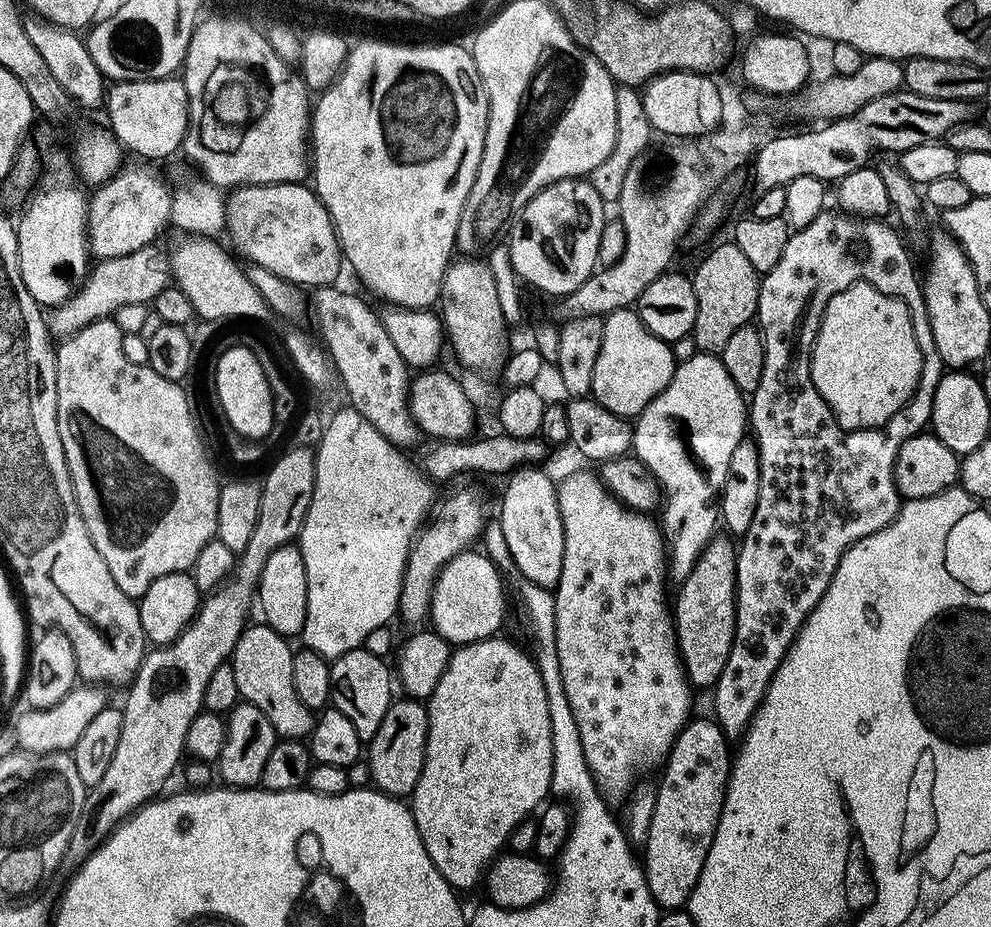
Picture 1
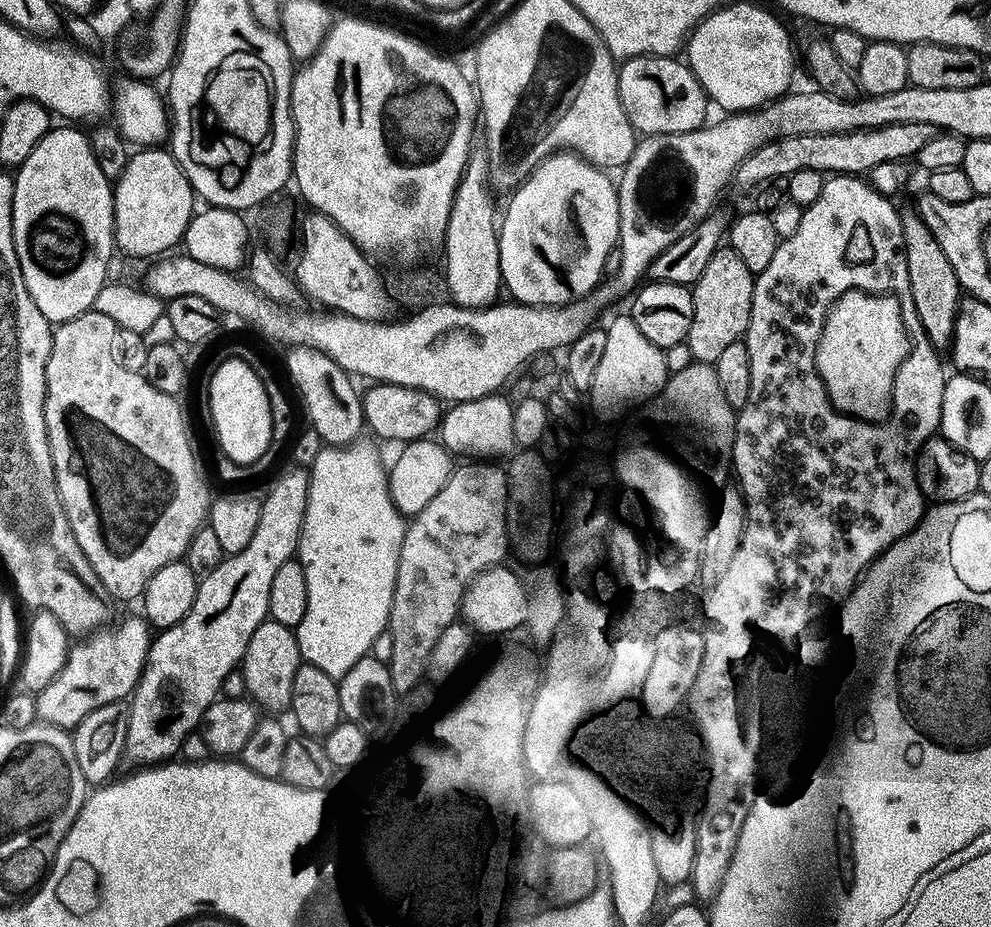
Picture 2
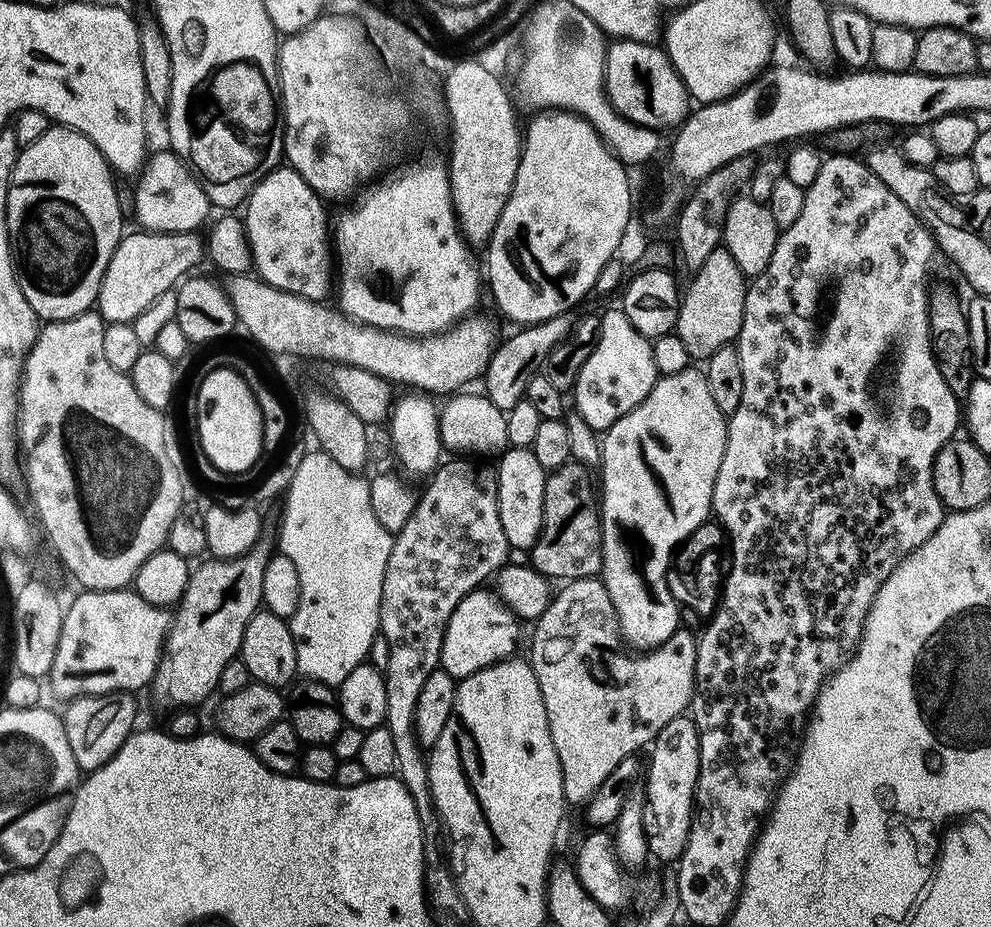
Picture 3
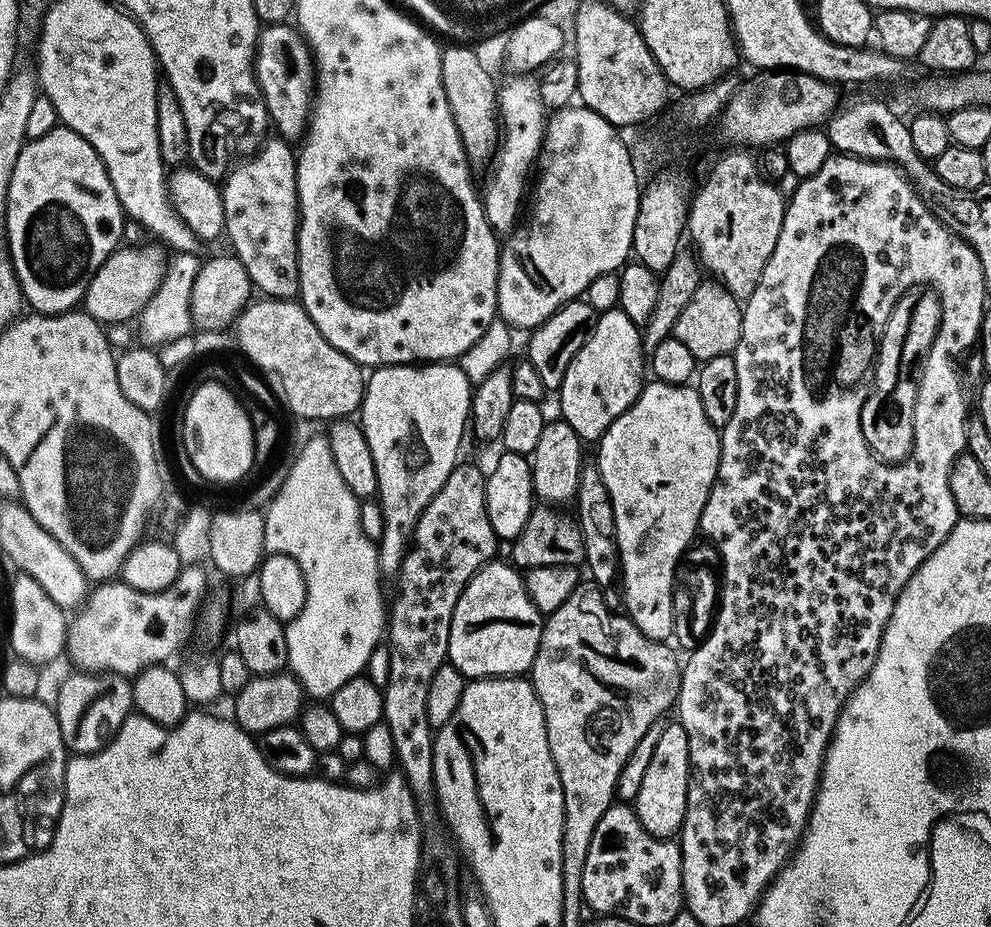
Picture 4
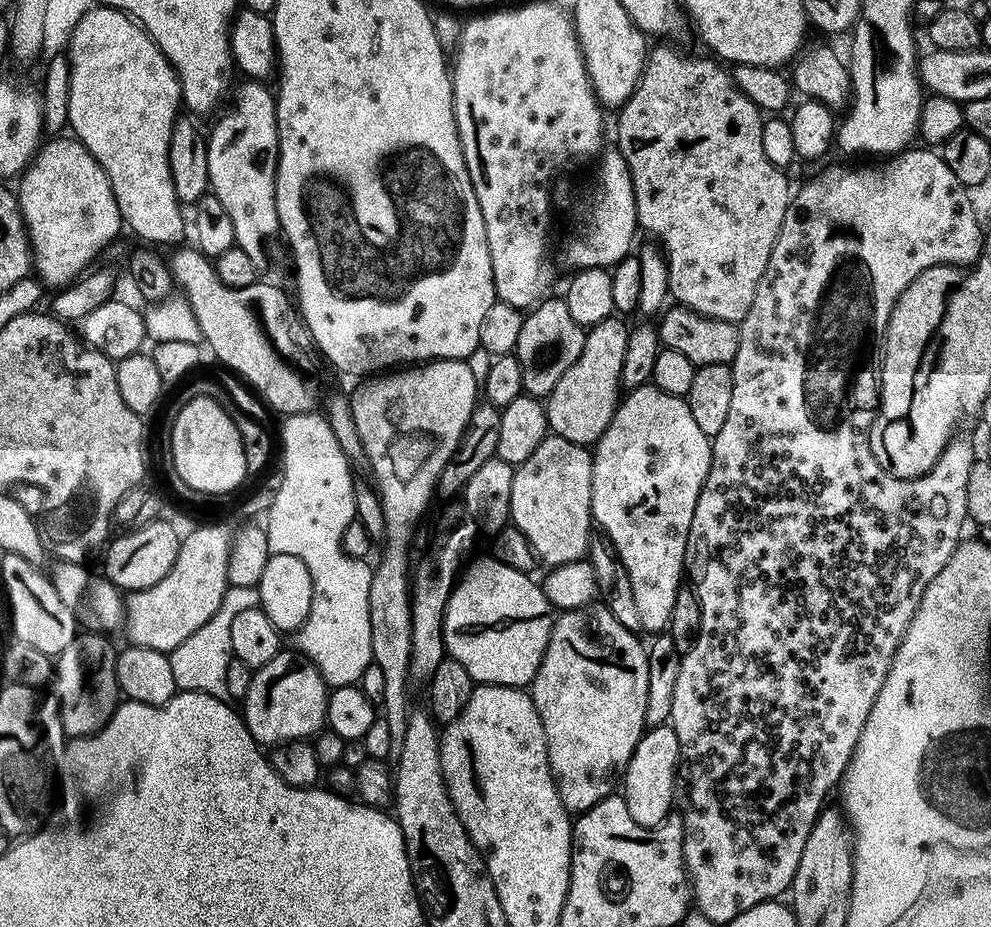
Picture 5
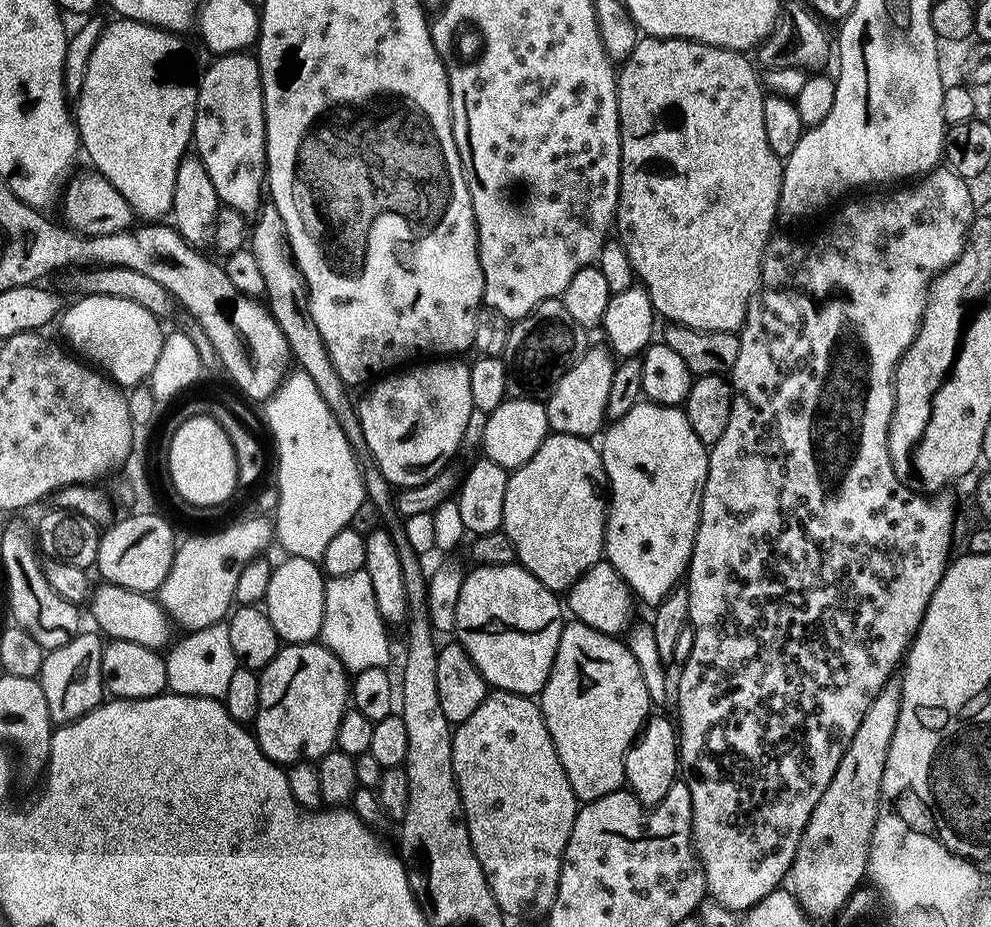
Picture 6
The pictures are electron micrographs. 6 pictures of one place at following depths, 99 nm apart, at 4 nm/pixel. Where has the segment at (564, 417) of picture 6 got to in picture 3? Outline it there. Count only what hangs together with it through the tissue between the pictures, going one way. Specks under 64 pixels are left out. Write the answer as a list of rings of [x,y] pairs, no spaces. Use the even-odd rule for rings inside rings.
[[[614,306],[600,320],[600,333],[595,333],[588,356],[576,371],[570,396],[576,399],[575,412],[600,434],[641,404],[657,379],[652,340],[640,334],[626,313]]]

